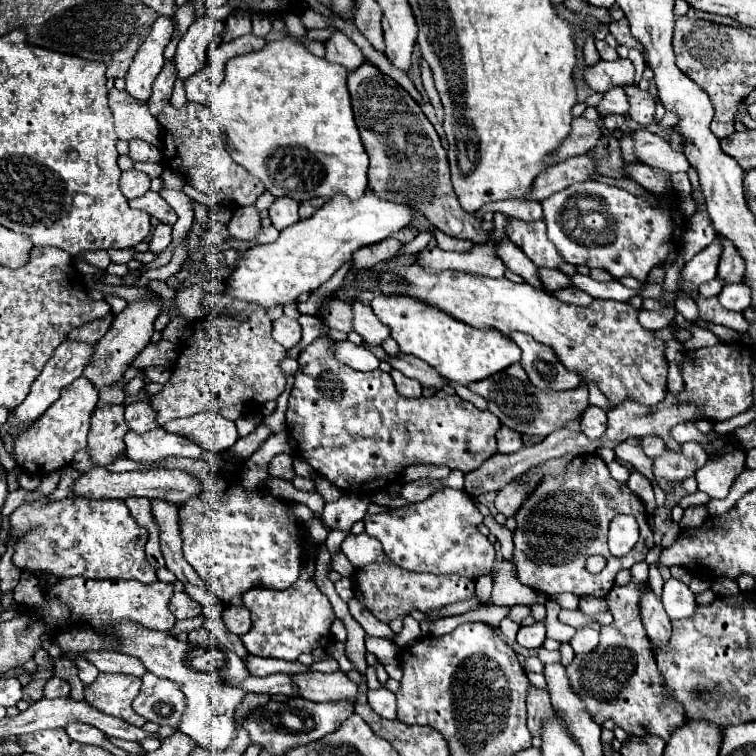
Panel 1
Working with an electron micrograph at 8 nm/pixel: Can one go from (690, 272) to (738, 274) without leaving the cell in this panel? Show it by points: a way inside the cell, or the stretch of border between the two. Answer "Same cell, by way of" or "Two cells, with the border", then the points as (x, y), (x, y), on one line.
Two cells, with the border (716, 278), (719, 259), (721, 258), (723, 252), (723, 244), (722, 241), (719, 241), (719, 237)

